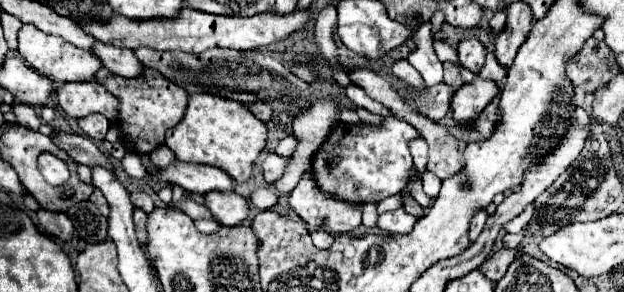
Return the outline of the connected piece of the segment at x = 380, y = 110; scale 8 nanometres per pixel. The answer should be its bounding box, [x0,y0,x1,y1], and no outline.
[344,85,390,117]

